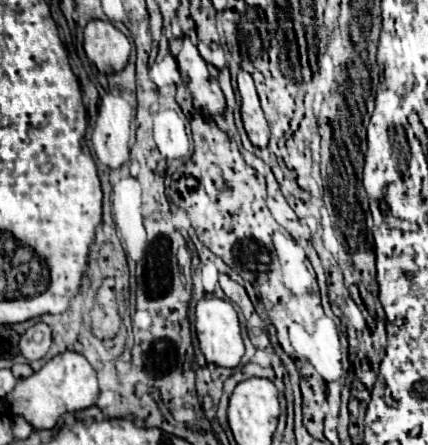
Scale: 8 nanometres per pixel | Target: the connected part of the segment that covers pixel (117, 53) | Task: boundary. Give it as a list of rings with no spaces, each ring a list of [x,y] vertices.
[[[90,20],[84,28],[84,50],[100,72],[114,74],[126,66],[130,42],[112,22]]]

